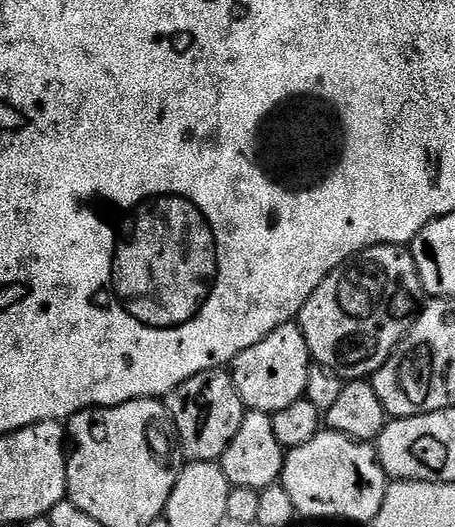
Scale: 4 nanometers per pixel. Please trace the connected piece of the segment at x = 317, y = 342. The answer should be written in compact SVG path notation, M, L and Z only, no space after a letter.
M373 245L329 273L298 312L296 323L301 327L310 356L317 364L340 375L343 382L370 379L383 372L386 360L395 356L398 346L410 333L423 304L422 297L424 290L409 248L404 245Z

